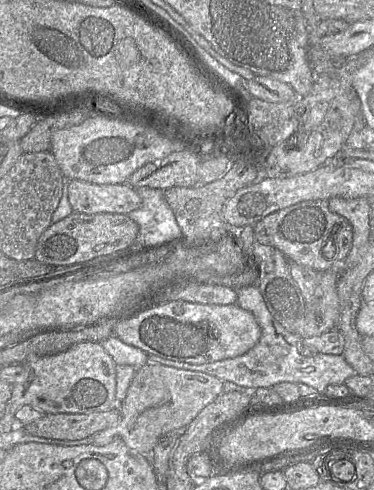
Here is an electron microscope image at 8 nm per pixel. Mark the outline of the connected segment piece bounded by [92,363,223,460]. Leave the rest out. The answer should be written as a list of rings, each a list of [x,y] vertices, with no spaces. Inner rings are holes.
[[[147,363],[136,370],[125,398],[118,403],[119,422],[95,433],[92,444],[105,446],[114,440],[122,440],[127,447],[149,460],[161,436],[177,429],[185,429],[222,391],[223,381],[209,374]]]

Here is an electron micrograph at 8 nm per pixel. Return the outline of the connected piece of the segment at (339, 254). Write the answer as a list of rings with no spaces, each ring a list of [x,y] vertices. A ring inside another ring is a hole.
[[[325,200],[303,201],[271,213],[254,225],[254,233],[256,240],[275,246],[289,262],[318,272],[335,270],[342,265],[353,243],[351,224],[346,218],[332,212]],[[328,239],[336,246],[336,254],[332,259],[326,259],[322,254],[322,248]]]

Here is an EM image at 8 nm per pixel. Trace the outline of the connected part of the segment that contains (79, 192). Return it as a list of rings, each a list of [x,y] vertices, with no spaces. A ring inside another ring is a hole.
[[[73,179],[69,184],[69,203],[74,212],[85,214],[125,214],[141,207],[137,190],[128,183],[95,184]]]

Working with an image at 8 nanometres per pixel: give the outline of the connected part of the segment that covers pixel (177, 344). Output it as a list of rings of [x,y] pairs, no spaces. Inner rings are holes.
[[[178,300],[165,302],[137,317],[118,320],[113,334],[148,355],[189,364],[205,364],[245,354],[259,341],[261,328],[253,314],[236,303],[207,305]]]

